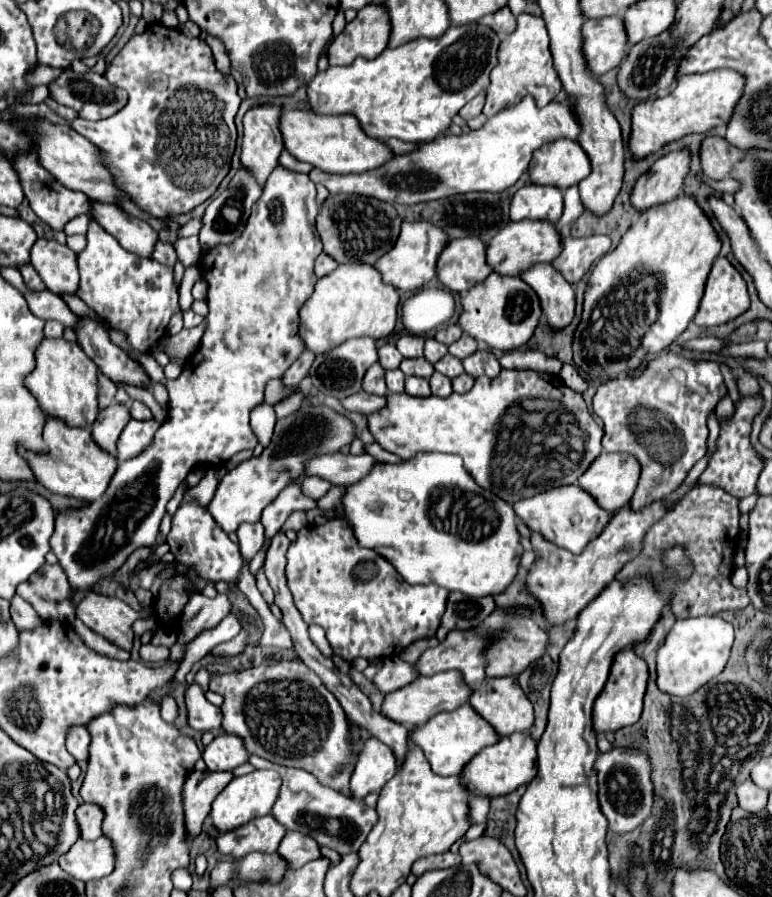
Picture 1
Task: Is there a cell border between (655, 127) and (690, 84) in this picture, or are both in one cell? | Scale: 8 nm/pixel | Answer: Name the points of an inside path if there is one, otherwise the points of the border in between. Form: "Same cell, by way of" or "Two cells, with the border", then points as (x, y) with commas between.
Same cell, by way of (658, 130)

